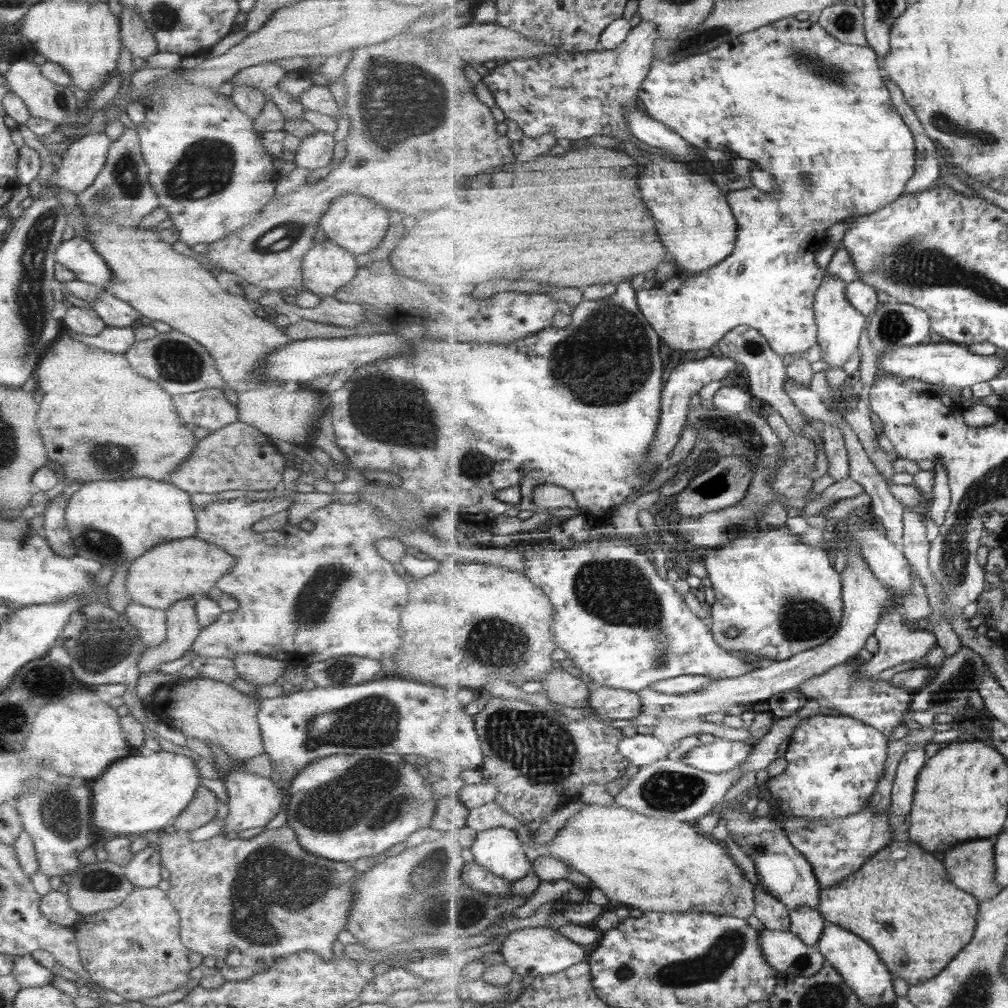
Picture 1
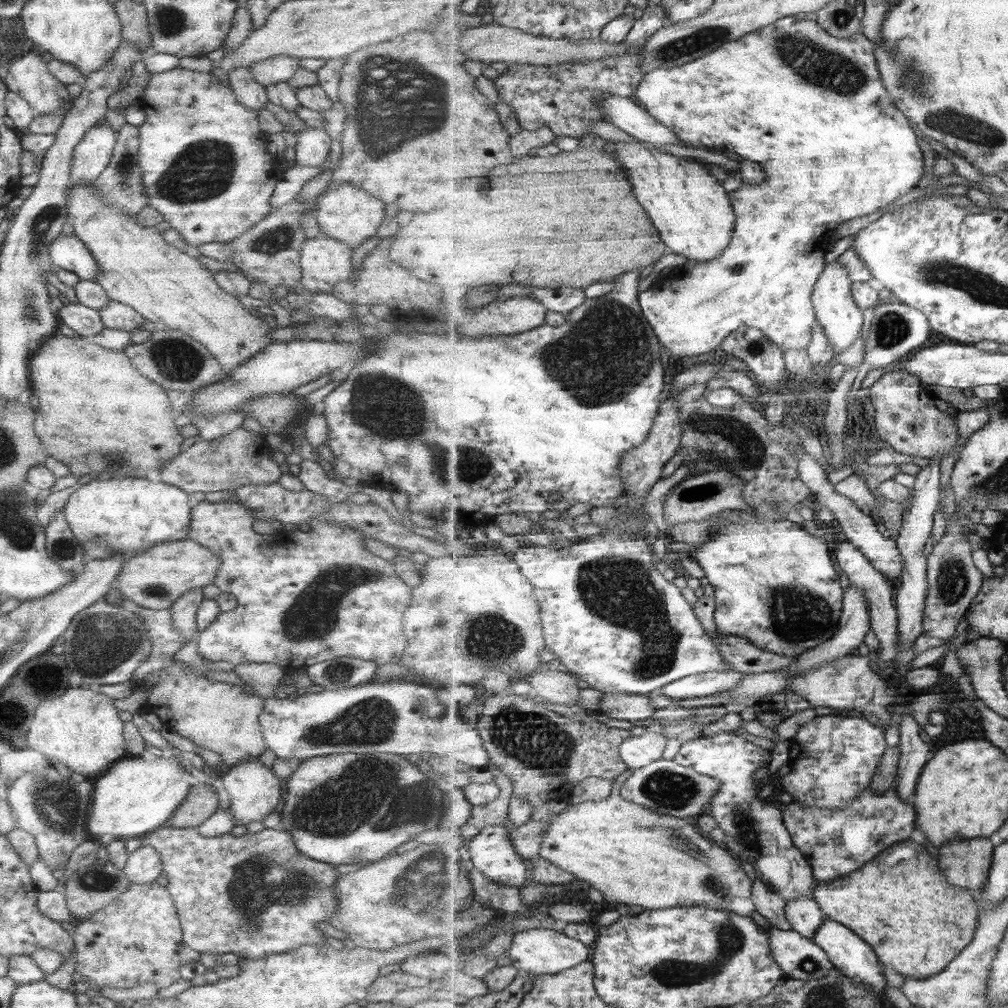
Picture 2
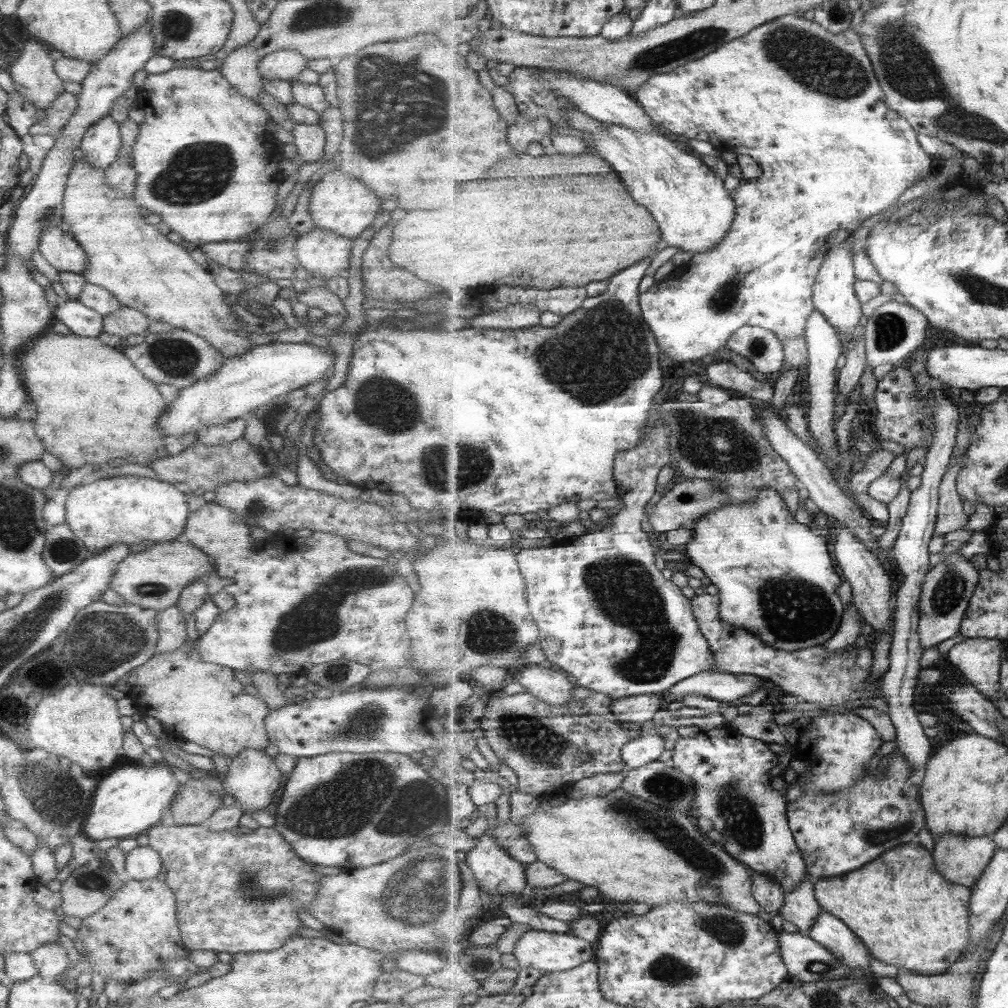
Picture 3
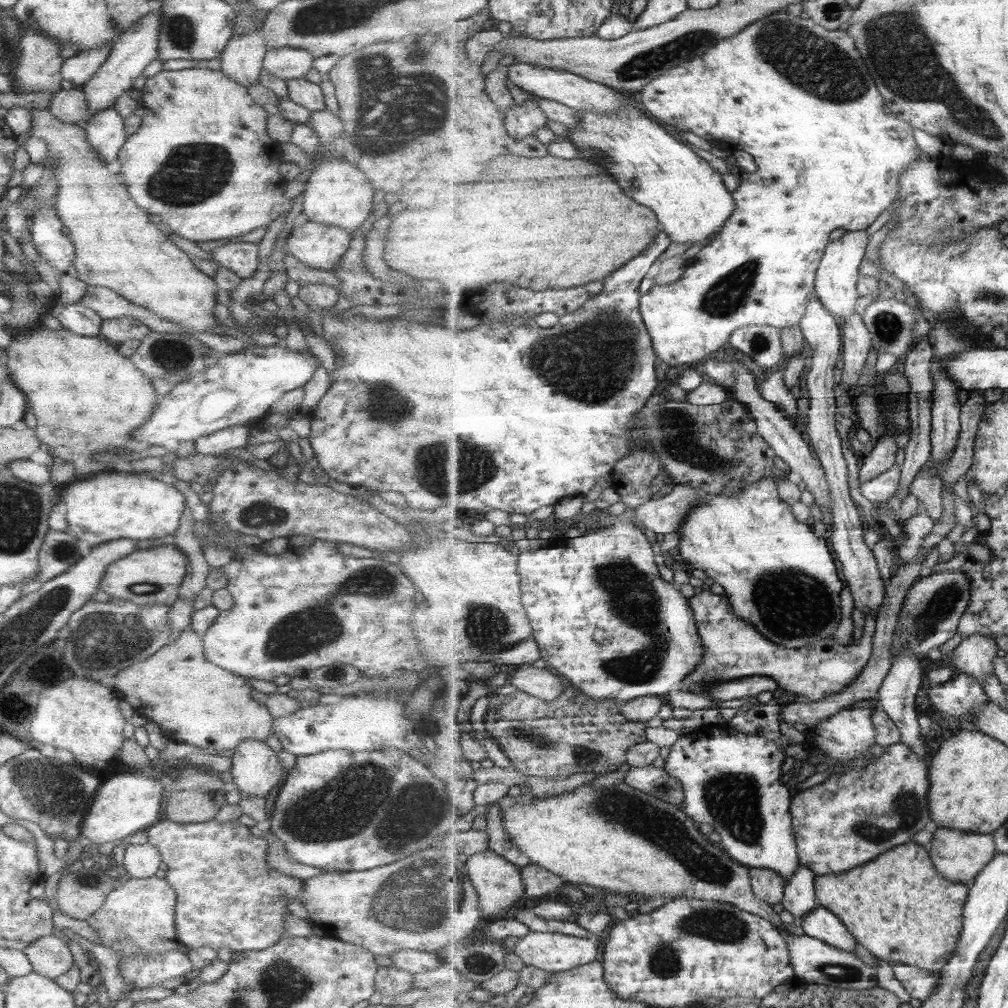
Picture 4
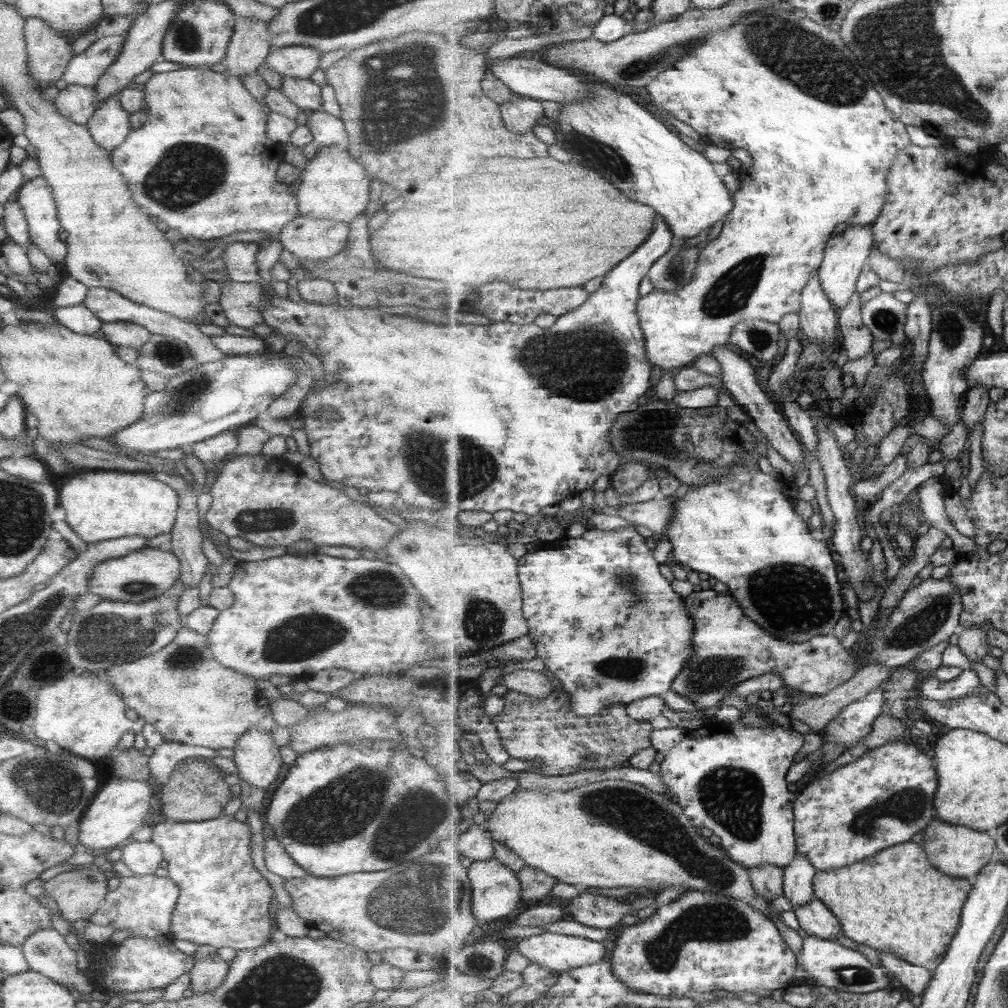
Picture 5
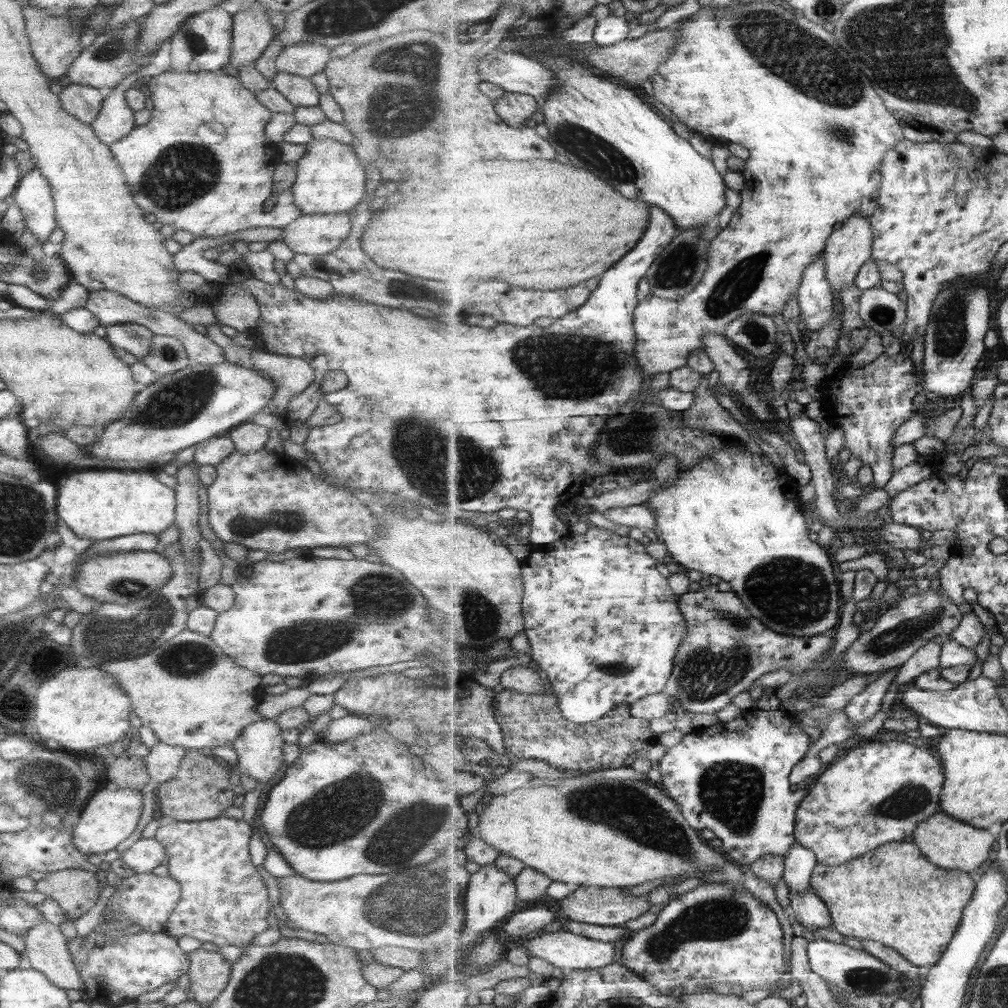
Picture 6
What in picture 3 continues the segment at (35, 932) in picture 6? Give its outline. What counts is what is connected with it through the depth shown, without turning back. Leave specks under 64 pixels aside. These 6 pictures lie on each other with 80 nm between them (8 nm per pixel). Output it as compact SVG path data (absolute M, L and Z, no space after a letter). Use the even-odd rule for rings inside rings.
M57 941L38 946L29 954L35 965L37 975L43 981L52 981L68 966L65 949L60 947Z

